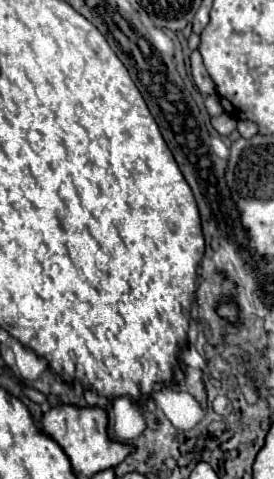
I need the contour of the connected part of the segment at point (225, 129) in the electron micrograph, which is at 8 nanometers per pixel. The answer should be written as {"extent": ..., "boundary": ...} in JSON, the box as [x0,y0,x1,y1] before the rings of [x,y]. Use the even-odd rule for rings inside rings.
{"extent":[212,113,236,135],"boundary":[[[222,113],[218,117],[212,117],[212,125],[220,135],[230,135],[236,129],[236,119],[230,117],[228,113]]]}

